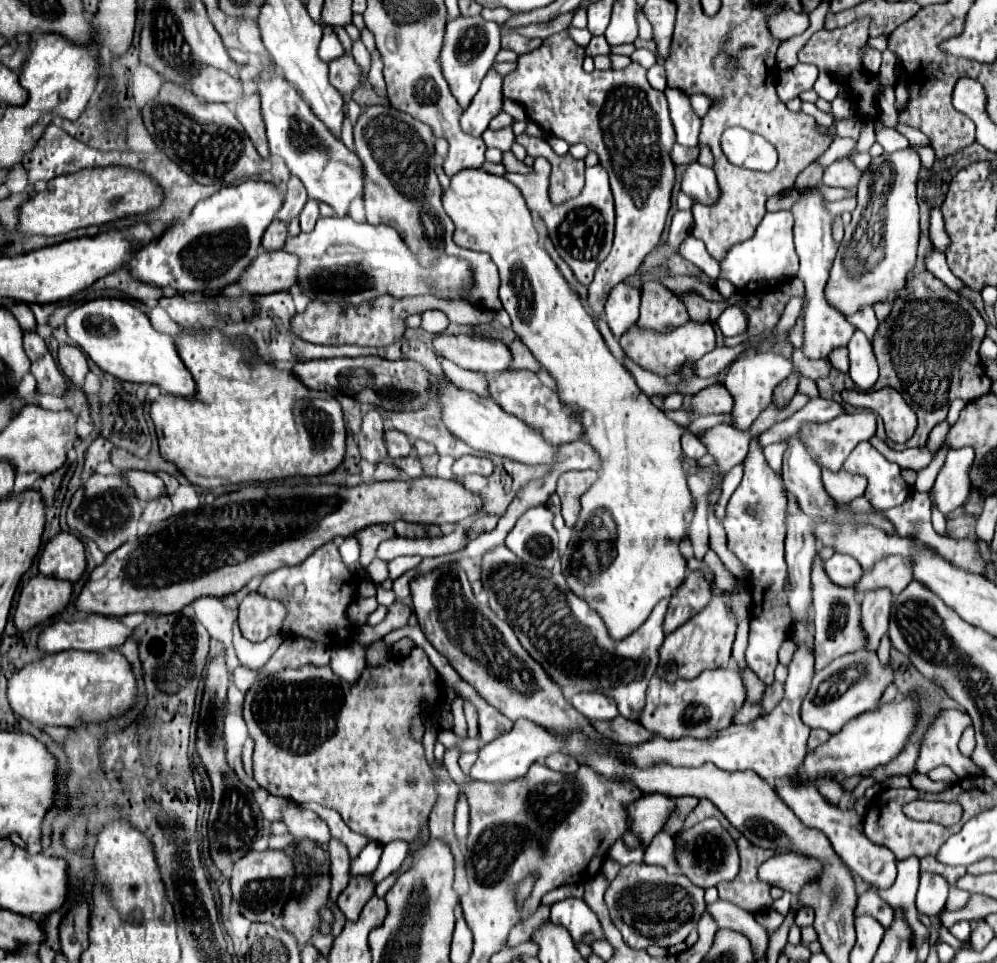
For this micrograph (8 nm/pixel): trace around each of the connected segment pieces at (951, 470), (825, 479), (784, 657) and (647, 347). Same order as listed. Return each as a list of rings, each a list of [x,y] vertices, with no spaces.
[[[960,448],[960,450],[950,450],[946,454],[946,462],[942,470],[938,472],[936,484],[928,492],[930,502],[944,514],[948,516],[954,512],[958,506],[964,504],[968,498],[968,468],[972,464],[972,448]]]
[[[822,468],[822,484],[836,502],[854,500],[862,496],[866,490],[866,478],[860,474],[852,474],[844,468],[840,468],[838,472],[832,472],[830,468]]]
[[[786,638],[786,640],[784,640],[784,644],[782,644],[782,648],[780,648],[780,652],[778,652],[780,664],[784,664],[784,666],[786,666],[786,664],[790,662],[790,658],[792,658],[794,650],[796,650],[796,644],[794,644],[794,640],[792,640],[792,638]]]
[[[692,318],[686,324],[670,330],[670,332],[654,332],[648,328],[640,328],[638,324],[632,324],[620,338],[620,346],[636,364],[640,364],[642,368],[646,368],[658,376],[670,376],[672,372],[676,372],[680,368],[680,364],[686,358],[698,360],[700,356],[706,354],[706,344],[700,344],[700,322],[694,322]]]

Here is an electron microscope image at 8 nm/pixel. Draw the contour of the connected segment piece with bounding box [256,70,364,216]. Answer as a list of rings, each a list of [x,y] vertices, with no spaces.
[[[276,70],[264,72],[256,78],[256,88],[262,100],[262,118],[266,124],[266,136],[270,144],[270,152],[278,154],[292,176],[300,178],[308,196],[320,202],[326,202],[336,210],[338,216],[348,214],[350,202],[362,194],[364,176],[362,164],[354,152],[350,152],[342,140],[336,140],[312,112],[292,84],[288,84]]]

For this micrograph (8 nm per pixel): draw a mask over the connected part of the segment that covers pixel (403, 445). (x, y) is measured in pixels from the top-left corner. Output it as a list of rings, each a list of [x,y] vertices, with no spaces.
[[[386,430],[384,432],[384,444],[386,444],[390,458],[404,458],[412,450],[412,442],[408,442],[408,438],[398,430]]]

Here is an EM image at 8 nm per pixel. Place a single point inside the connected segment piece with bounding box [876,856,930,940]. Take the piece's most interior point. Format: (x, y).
(901, 895)

